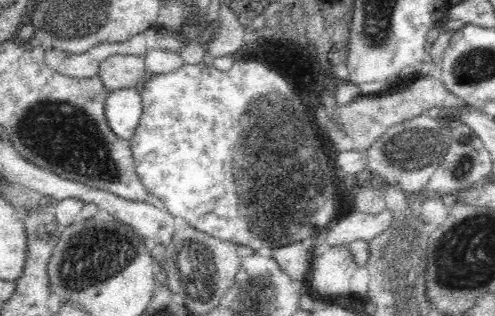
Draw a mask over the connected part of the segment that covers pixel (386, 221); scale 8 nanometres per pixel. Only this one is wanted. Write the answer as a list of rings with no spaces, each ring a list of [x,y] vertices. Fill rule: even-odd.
[[[387,209],[377,215],[361,214],[359,217],[355,213],[350,213],[345,218],[333,220],[327,226],[327,230],[323,230],[321,238],[327,246],[339,246],[353,240],[368,241],[392,226],[393,218],[394,213]]]

